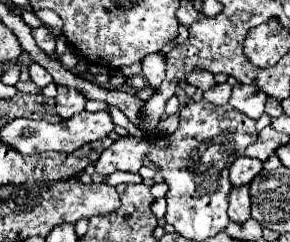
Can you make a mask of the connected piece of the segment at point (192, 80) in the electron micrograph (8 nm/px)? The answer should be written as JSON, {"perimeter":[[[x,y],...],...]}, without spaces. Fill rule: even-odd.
{"perimeter":[[[194,70],[192,74],[188,74],[186,82],[192,84],[194,88],[204,90],[204,92],[216,84],[216,82],[214,82],[214,76],[212,76],[210,72],[206,72],[206,70]]]}

